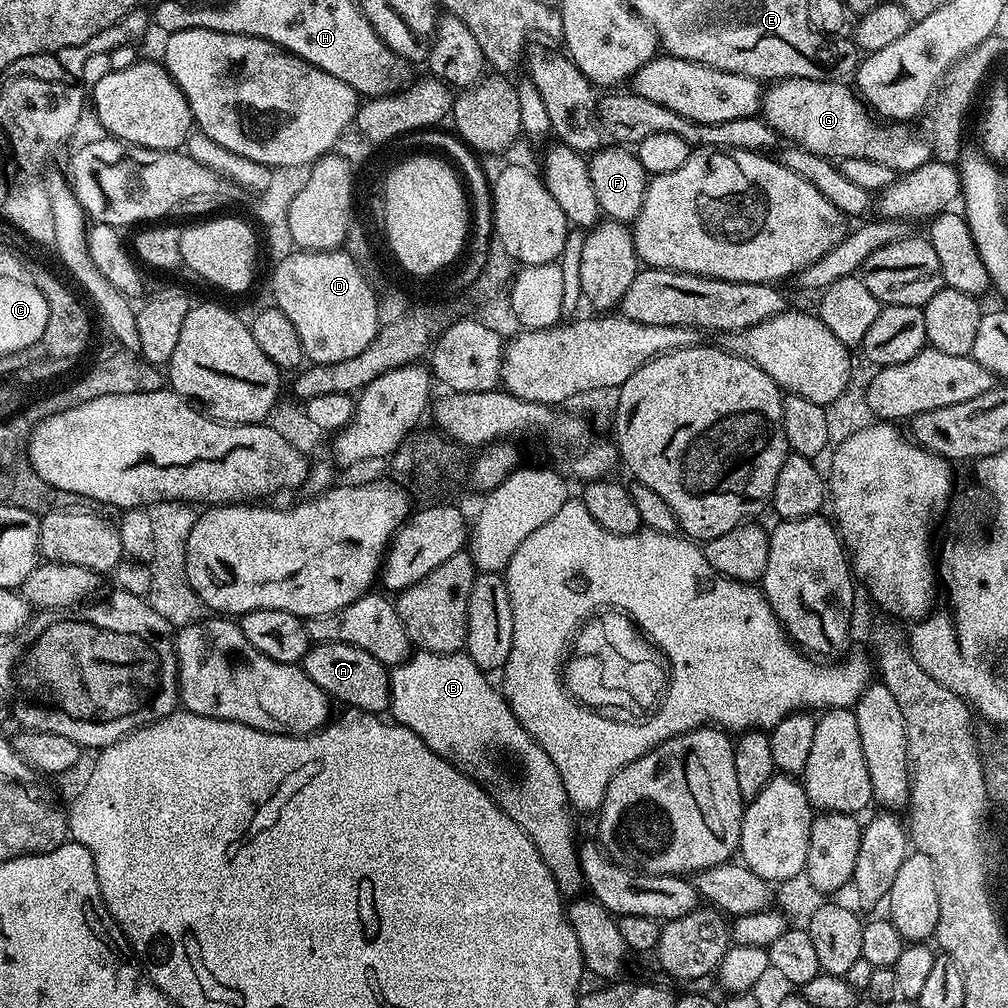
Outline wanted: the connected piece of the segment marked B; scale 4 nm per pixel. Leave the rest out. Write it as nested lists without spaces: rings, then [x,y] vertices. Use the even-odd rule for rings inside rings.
[[[416,650],[403,664],[397,664],[391,669],[388,712],[395,723],[418,734],[418,738],[422,738],[426,746],[434,750],[434,754],[455,764],[461,772],[472,777],[481,788],[487,790],[496,805],[510,820],[518,822],[530,842],[534,842],[538,854],[542,854],[542,862],[546,862],[550,874],[554,874],[561,893],[568,898],[579,897],[585,891],[586,885],[580,869],[578,839],[572,833],[573,813],[570,811],[566,790],[562,786],[562,778],[558,774],[558,766],[550,762],[550,754],[546,754],[546,750],[542,750],[542,746],[538,746],[538,742],[534,742],[534,738],[526,734],[522,722],[514,718],[514,710],[510,710],[503,691],[497,685],[495,688],[488,680],[491,680],[489,673],[482,671],[469,658],[467,651]],[[501,760],[510,760],[511,763],[502,764]]]

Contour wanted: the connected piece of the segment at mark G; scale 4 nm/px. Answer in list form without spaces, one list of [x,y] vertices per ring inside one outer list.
[[[786,78],[777,80],[762,96],[762,118],[769,124],[777,137],[790,140],[795,147],[827,158],[870,158],[870,162],[882,162],[898,174],[918,170],[918,166],[933,159],[931,139],[911,136],[904,126],[885,126],[874,119],[867,104],[847,83],[839,80],[811,80],[810,78]]]

